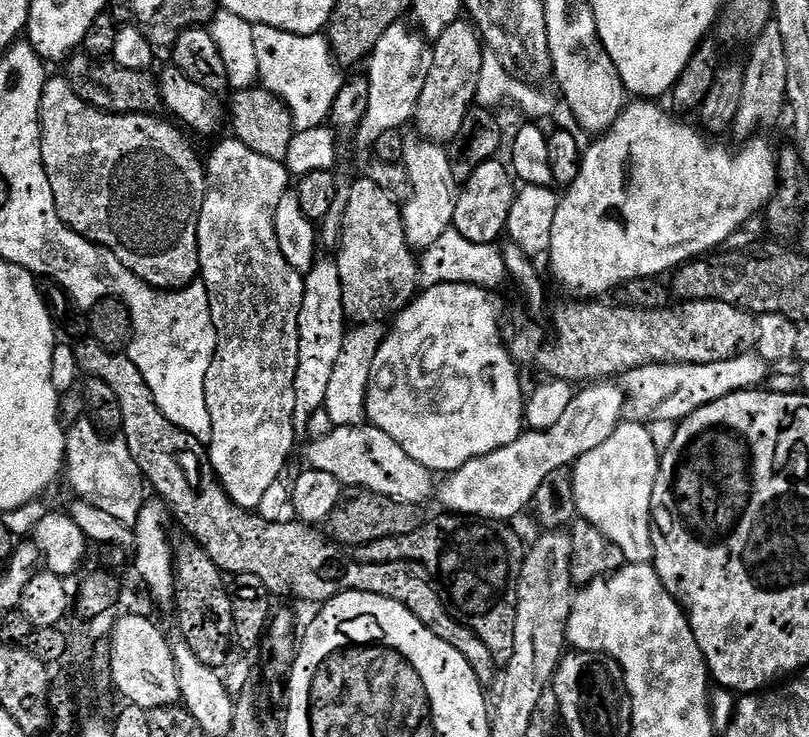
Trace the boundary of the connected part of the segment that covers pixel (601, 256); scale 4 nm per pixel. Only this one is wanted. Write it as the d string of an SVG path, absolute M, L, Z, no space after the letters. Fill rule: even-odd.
M632 102L618 114L616 121L610 125L607 132L603 133L592 145L587 145L580 162L580 173L578 178L563 193L558 214L554 218L554 234L550 238L550 246L546 253L546 260L552 263L552 272L556 275L556 280L564 288L569 288L576 298L600 298L603 292L611 293L620 284L626 283L630 279L640 277L663 277L671 273L682 264L703 257L713 250L719 249L755 212L763 213L767 209L772 197L778 191L778 152L771 148L764 140L752 138L739 145L740 149L732 153L724 142L712 142L708 144L709 137L705 135L699 127L691 128L688 124L683 124L671 111L663 112L656 102Z

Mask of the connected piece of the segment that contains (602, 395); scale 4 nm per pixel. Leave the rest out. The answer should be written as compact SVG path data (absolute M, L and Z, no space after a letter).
M596 382L591 386L584 386L573 395L570 406L566 406L566 411L562 414L561 420L557 425L552 426L545 432L525 431L510 446L502 446L485 456L474 458L466 462L454 473L447 477L444 485L439 485L438 500L445 504L447 511L461 516L471 516L482 520L499 520L501 522L512 522L512 519L519 514L523 508L527 509L531 505L532 499L536 496L538 486L550 478L560 468L568 468L575 465L576 461L581 460L590 450L602 446L610 434L622 423L622 417L626 412L626 397L619 387L616 388L612 382Z

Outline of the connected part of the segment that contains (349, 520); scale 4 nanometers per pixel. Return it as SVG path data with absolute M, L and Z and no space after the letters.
M345 487L338 506L334 506L326 522L326 532L337 544L355 550L361 544L378 542L378 538L402 538L402 534L414 534L414 530L426 523L426 516L420 511L417 505L391 500L365 488Z

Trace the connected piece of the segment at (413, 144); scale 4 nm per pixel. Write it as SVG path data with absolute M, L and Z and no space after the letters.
M412 138L404 141L404 168L410 178L412 192L403 201L404 233L408 239L408 247L413 250L423 250L434 246L442 234L452 227L454 206L458 181L454 178L454 170L450 170L450 158L447 147L434 144L427 138Z

